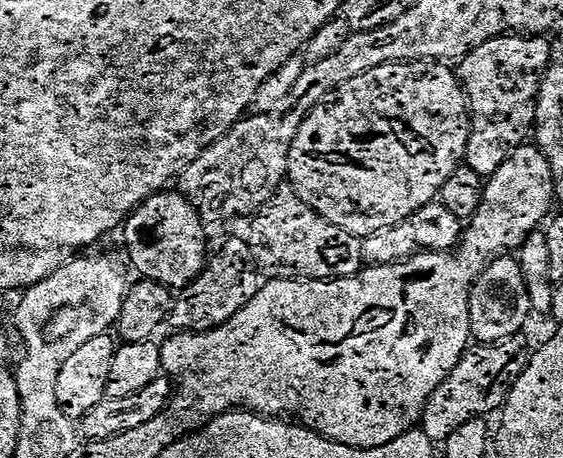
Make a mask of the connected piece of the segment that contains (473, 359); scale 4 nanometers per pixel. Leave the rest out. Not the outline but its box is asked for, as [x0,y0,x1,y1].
[423,339,530,442]

